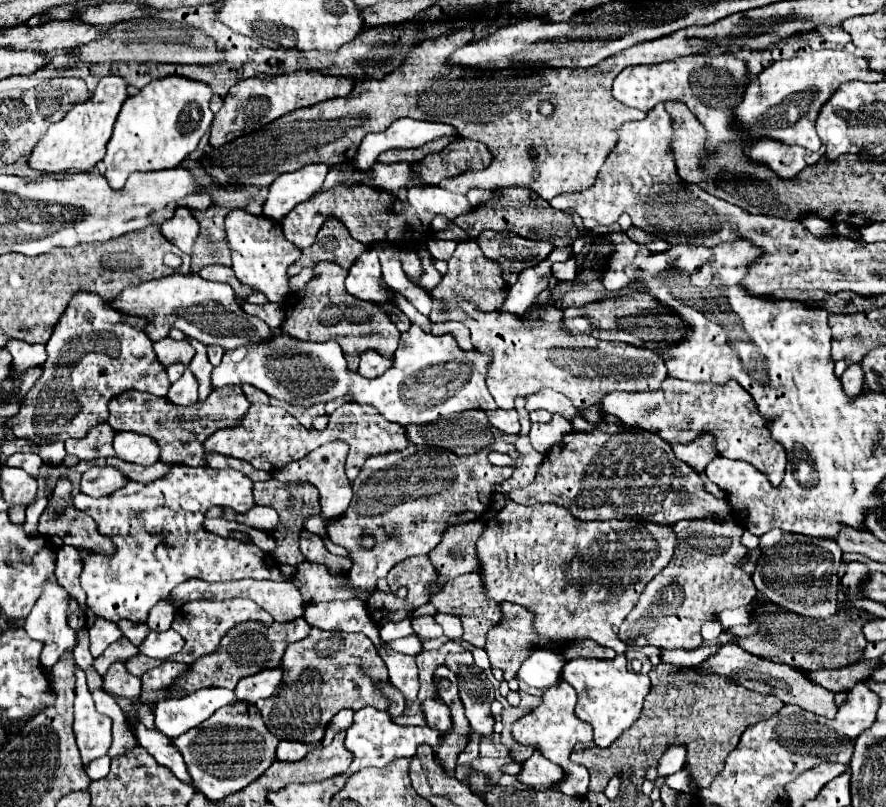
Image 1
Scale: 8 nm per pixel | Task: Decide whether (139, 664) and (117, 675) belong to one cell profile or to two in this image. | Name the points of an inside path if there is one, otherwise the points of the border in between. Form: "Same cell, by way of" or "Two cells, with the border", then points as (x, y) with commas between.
Two cells, with the border (125, 661), (127, 671), (129, 671), (131, 675), (135, 675), (135, 677), (140, 678)

